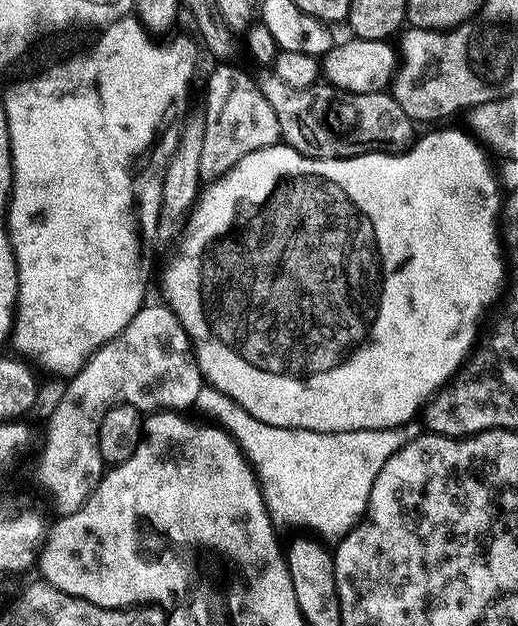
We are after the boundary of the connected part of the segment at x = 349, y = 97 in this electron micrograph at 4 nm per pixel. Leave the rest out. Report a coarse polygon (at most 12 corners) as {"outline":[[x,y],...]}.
{"outline":[[254,77],[280,137],[308,158],[403,154],[391,93]]}

